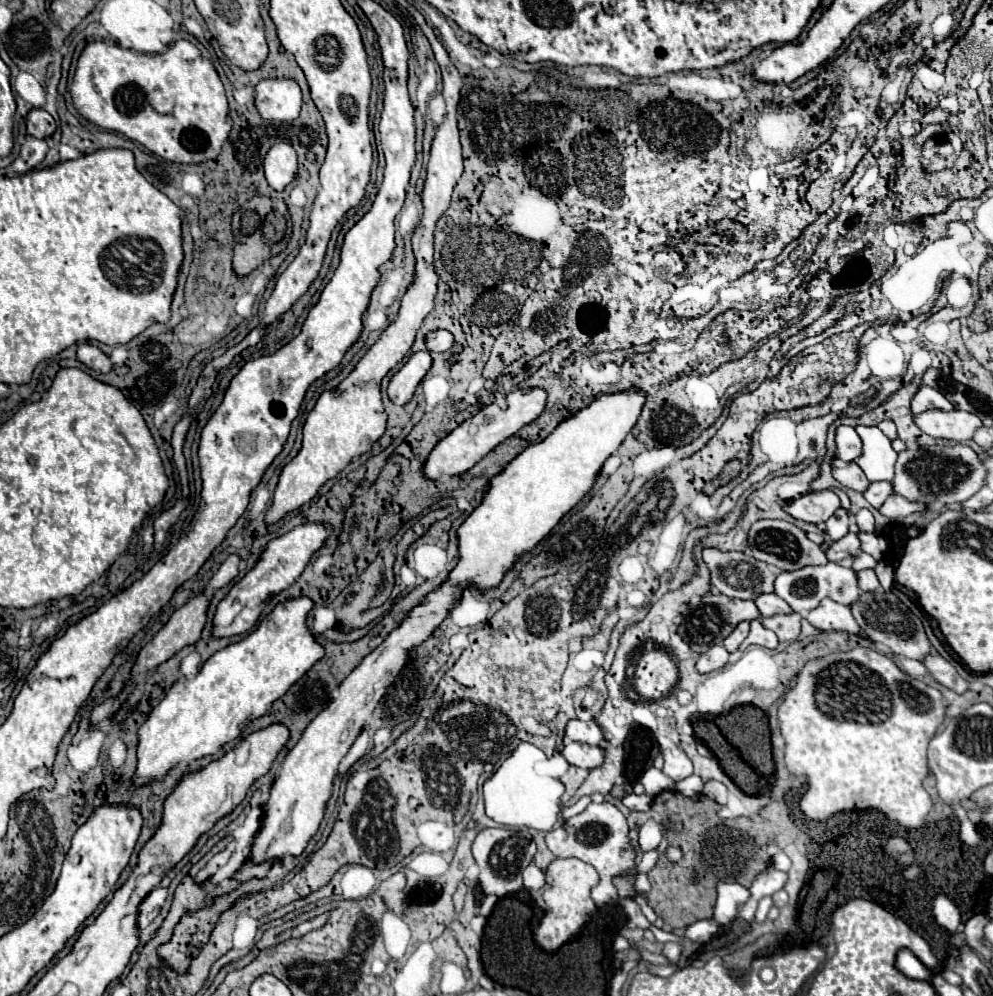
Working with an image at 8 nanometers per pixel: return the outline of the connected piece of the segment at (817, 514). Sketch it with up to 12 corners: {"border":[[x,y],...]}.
{"border":[[824,489],[784,503],[784,511],[806,523],[822,523],[840,507]]}

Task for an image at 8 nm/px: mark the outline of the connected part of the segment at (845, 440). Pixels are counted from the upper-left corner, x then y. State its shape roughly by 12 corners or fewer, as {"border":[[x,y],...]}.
{"border":[[850,425],[836,427],[836,457],[854,461],[862,451]]}

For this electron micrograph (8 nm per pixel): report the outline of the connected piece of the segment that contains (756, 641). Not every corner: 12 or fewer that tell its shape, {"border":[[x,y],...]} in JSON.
{"border":[[762,619],[750,621],[750,633],[742,649],[760,645],[766,649],[778,647],[774,631],[762,625]]}

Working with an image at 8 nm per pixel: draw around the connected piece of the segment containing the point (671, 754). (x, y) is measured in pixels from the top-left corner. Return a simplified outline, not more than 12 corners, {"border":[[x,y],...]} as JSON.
{"border":[[680,747],[662,749],[662,771],[672,781],[692,775]]}

